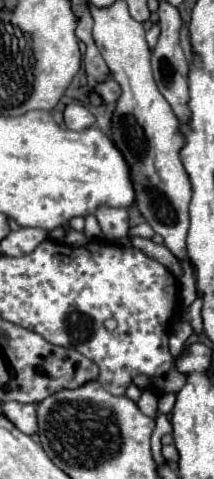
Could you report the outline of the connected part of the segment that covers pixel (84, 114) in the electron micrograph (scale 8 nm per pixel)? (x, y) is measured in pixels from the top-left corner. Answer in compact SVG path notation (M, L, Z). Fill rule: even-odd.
M72 102L72 104L68 104L66 110L64 110L64 124L66 124L70 130L84 130L84 128L94 126L94 122L96 122L94 114L92 114L86 106L82 106L82 104Z

